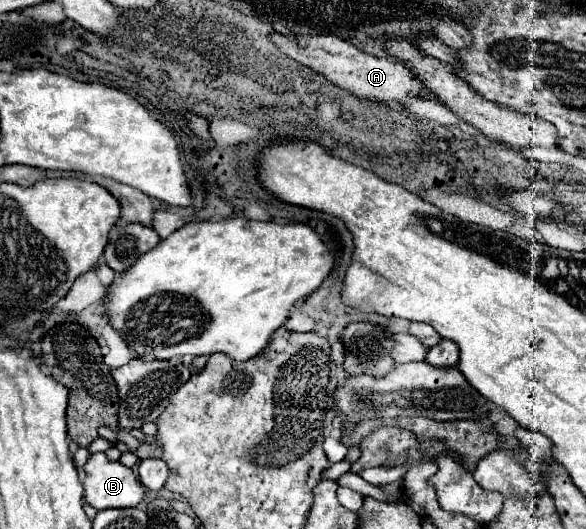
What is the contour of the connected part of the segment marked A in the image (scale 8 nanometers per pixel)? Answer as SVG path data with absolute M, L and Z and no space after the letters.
M270 33L270 41L282 49L282 53L286 53L288 57L292 57L294 61L322 73L326 79L330 79L332 83L336 83L338 87L352 91L358 97L366 97L372 101L380 101L380 103L390 103L390 105L402 105L404 97L412 97L412 95L428 95L432 99L432 95L426 91L426 87L412 77L412 73L398 61L390 59L390 57L374 57L368 55L360 49L356 49L354 45L350 45L350 41L344 41L342 37L334 37L334 35L282 35L282 33Z

